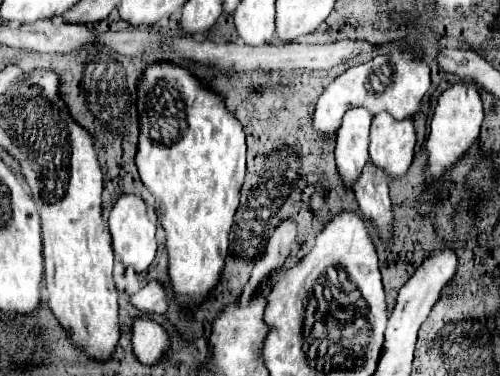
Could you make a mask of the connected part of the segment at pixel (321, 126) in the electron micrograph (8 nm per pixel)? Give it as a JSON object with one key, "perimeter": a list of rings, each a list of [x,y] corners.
{"perimeter":[[[415,47],[389,51],[385,55],[377,55],[357,67],[347,69],[339,75],[317,99],[317,107],[313,113],[313,129],[323,139],[333,139],[337,129],[341,127],[341,119],[349,107],[365,107],[371,115],[379,115],[381,111],[389,111],[395,119],[413,119],[419,109],[425,93],[431,87],[429,65],[423,59],[423,51]]]}

